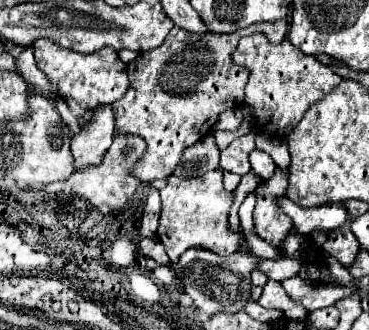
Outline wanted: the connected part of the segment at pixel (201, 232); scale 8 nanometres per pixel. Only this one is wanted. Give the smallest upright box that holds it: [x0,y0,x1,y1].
[157,169,238,263]

